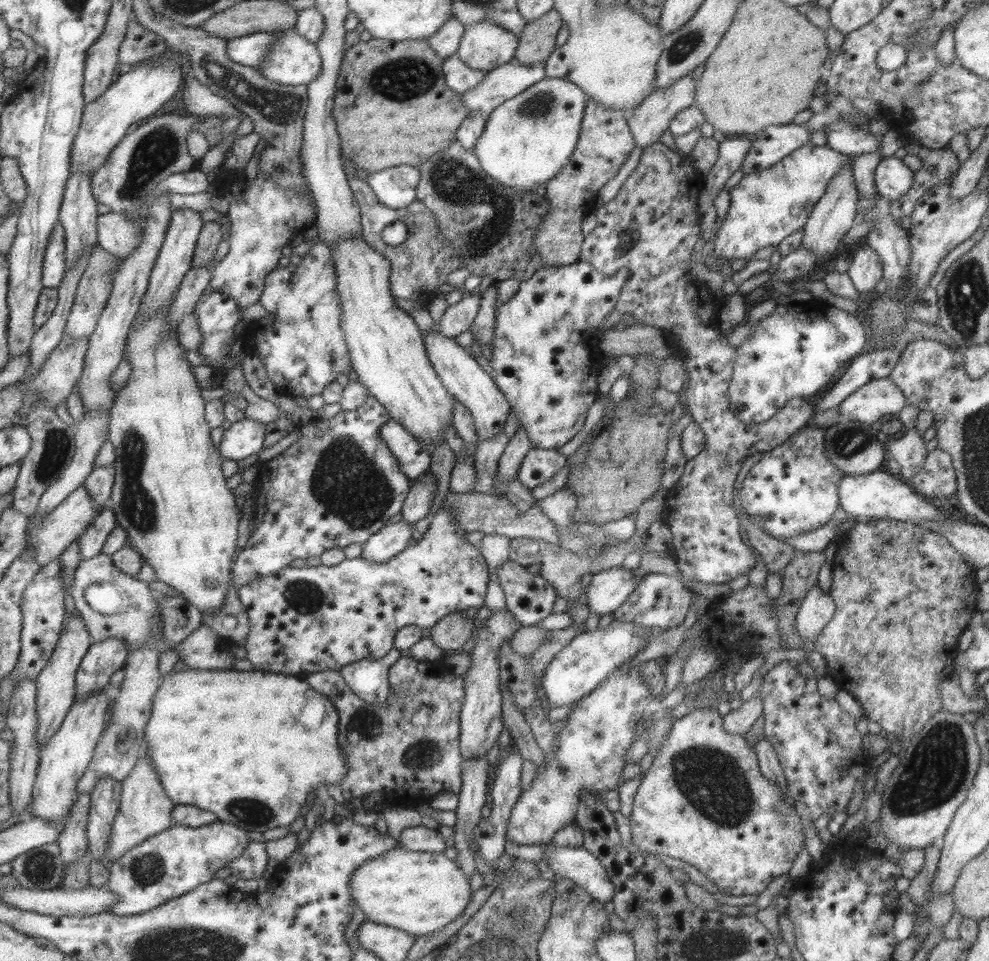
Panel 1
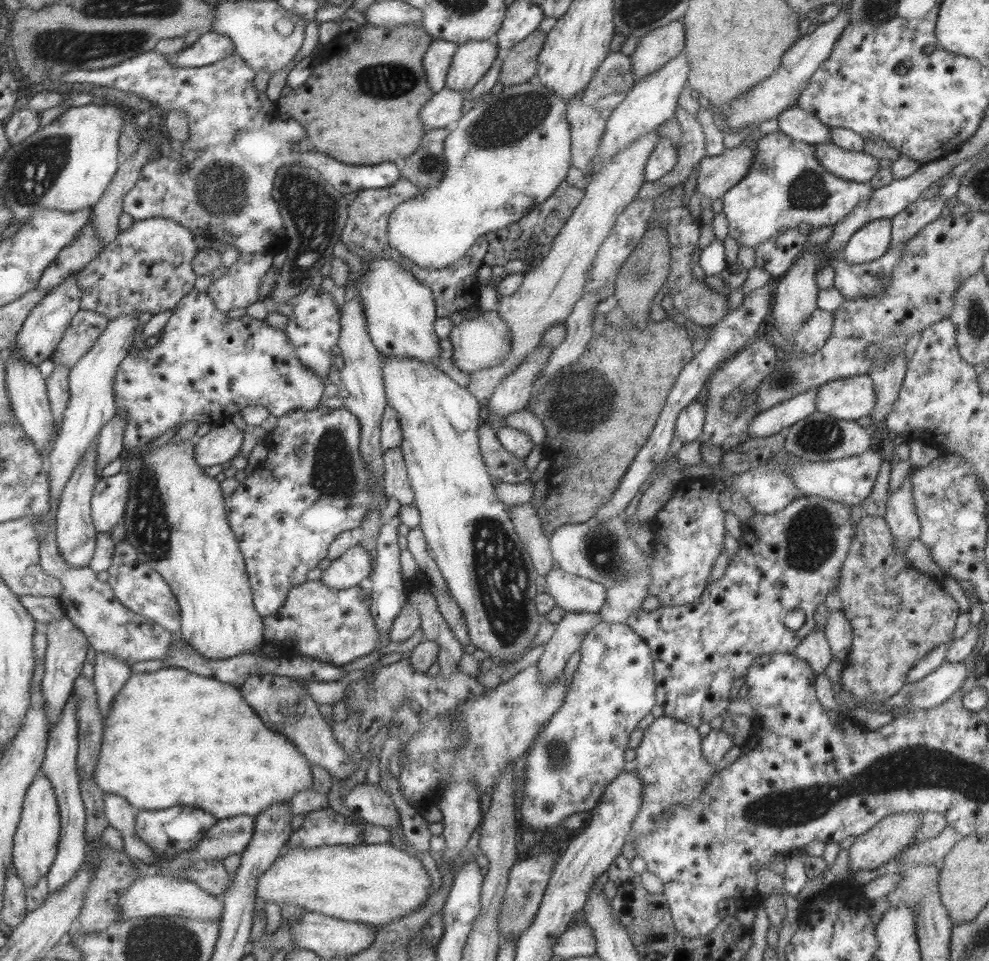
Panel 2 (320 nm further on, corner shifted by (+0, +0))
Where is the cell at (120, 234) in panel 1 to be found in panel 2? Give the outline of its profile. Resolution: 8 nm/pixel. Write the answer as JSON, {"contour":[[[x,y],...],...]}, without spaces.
{"contour":[[[155,217],[135,220],[131,227],[108,242],[89,264],[76,274],[76,285],[80,292],[80,309],[87,309],[113,320],[128,312],[158,313],[173,309],[193,289],[196,274],[192,271],[192,260],[198,251],[194,234],[174,220]]]}

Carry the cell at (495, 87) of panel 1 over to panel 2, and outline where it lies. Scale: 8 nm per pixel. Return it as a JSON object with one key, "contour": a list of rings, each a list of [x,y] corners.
{"contour":[[[443,88],[433,93],[419,110],[421,125],[426,131],[450,128],[461,118],[461,103],[467,94]]]}

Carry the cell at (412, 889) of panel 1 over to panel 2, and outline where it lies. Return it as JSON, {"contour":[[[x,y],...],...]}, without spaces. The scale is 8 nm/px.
{"contour":[[[379,843],[379,844],[356,844],[356,845],[323,845],[315,848],[303,848],[303,847],[289,847],[286,848],[286,851],[279,856],[278,859],[275,859],[270,865],[269,868],[266,868],[262,875],[259,875],[256,878],[255,883],[255,896],[257,899],[264,900],[265,902],[274,902],[275,904],[281,906],[281,904],[294,904],[307,912],[314,912],[323,914],[325,916],[336,918],[337,920],[343,920],[345,922],[357,922],[365,923],[366,925],[373,924],[387,924],[393,921],[397,917],[404,917],[411,913],[413,909],[416,909],[417,906],[424,901],[427,890],[433,890],[430,887],[430,880],[425,873],[419,859],[414,855],[411,855],[407,851],[399,850],[394,846],[389,845],[388,843]]]}

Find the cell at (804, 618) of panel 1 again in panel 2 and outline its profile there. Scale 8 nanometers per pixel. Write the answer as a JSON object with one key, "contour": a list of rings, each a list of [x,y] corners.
{"contour":[[[817,627],[795,647],[794,655],[804,660],[816,676],[823,674],[833,660],[825,635],[822,629]]]}

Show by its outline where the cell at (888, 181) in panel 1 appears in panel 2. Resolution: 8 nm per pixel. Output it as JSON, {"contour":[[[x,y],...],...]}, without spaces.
{"contour":[[[831,141],[812,147],[818,163],[827,172],[845,180],[865,183],[879,168],[878,159],[862,150],[845,150]]]}

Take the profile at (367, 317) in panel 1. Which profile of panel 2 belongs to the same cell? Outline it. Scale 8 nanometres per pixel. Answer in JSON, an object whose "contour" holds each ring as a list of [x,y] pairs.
{"contour":[[[384,356],[382,364],[382,377],[384,386],[384,395],[386,402],[392,406],[399,419],[399,426],[402,430],[403,440],[398,446],[401,449],[402,457],[406,466],[406,475],[414,494],[413,505],[419,511],[418,528],[423,532],[423,537],[427,547],[431,549],[432,560],[437,564],[437,569],[441,572],[447,588],[449,588],[449,595],[453,597],[453,601],[459,604],[459,609],[463,613],[465,619],[465,626],[467,627],[468,642],[473,644],[477,650],[483,650],[489,654],[488,658],[491,660],[500,660],[499,669],[506,665],[514,665],[521,657],[522,652],[526,646],[533,640],[537,634],[542,616],[535,610],[535,596],[537,595],[537,588],[535,587],[535,580],[537,574],[532,566],[532,562],[521,543],[521,540],[515,533],[512,522],[508,518],[507,507],[495,496],[495,481],[490,478],[487,472],[484,460],[478,449],[478,425],[479,424],[479,403],[467,392],[465,387],[457,385],[453,379],[449,378],[445,373],[431,362],[420,361],[411,358],[399,358],[398,356]]]}

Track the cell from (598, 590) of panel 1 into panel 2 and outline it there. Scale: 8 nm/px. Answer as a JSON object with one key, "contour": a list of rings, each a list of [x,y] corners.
{"contour":[[[551,568],[545,574],[544,588],[565,613],[598,613],[607,596],[605,586],[591,580]]]}

